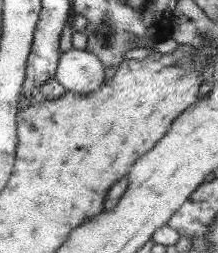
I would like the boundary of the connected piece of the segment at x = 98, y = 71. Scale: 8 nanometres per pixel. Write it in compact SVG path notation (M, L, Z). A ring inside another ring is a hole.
M72 48L61 55L55 79L66 90L90 94L106 85L105 69L94 53Z

